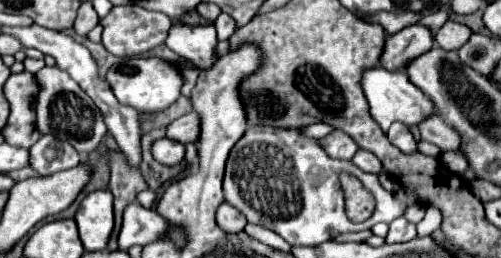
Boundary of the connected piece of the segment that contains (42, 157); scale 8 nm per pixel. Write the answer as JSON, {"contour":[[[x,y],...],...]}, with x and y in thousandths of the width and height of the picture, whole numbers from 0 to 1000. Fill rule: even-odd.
{"contour":[[[84,523],[68,578],[60,578],[60,640],[80,678],[108,678],[128,655],[144,655],[160,632],[160,593],[132,547],[116,547],[104,523]]]}

